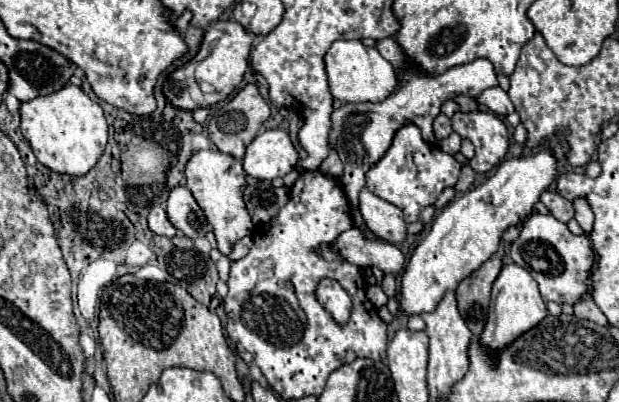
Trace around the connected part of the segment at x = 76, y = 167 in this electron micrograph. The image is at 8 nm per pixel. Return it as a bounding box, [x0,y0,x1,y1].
[20,85,108,175]

